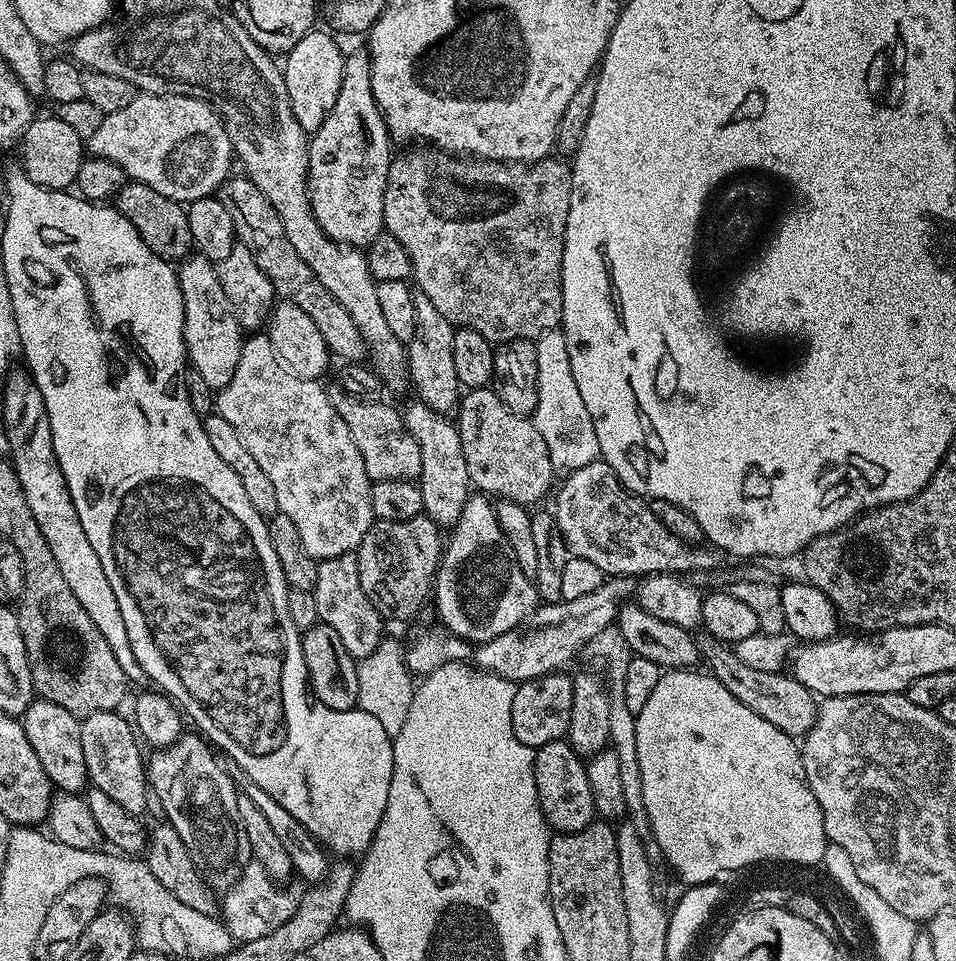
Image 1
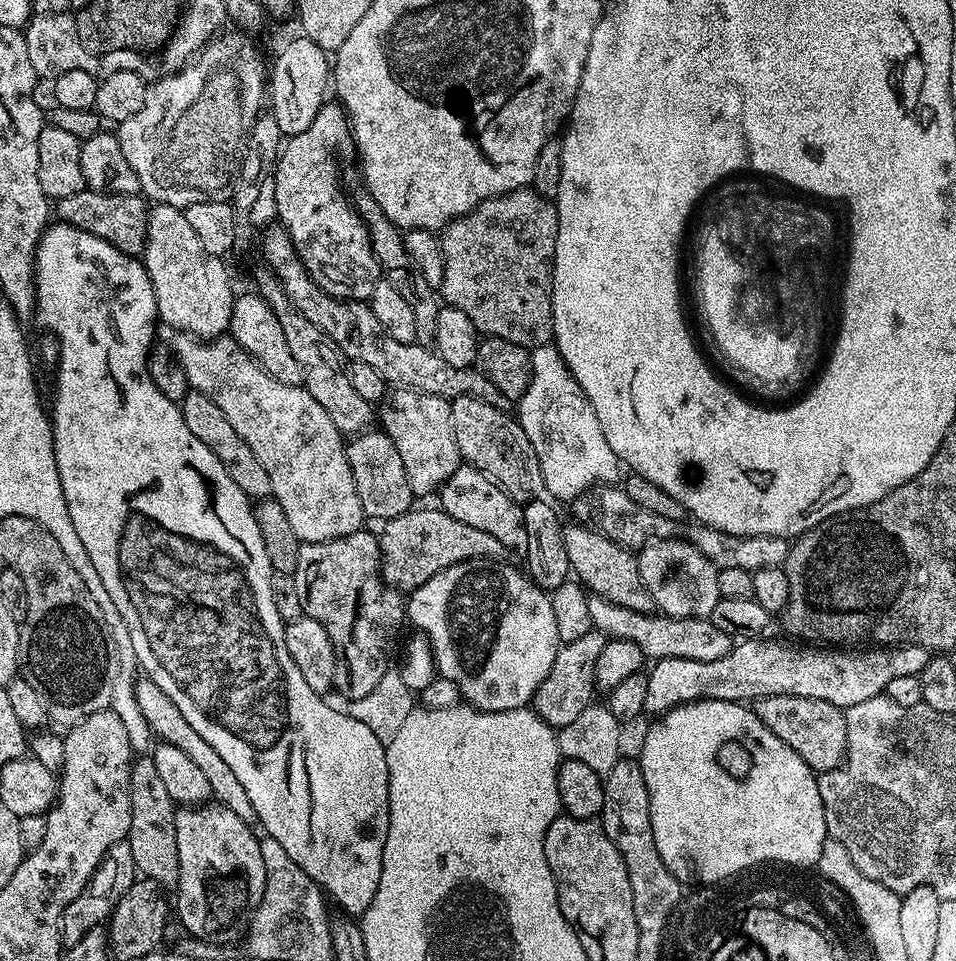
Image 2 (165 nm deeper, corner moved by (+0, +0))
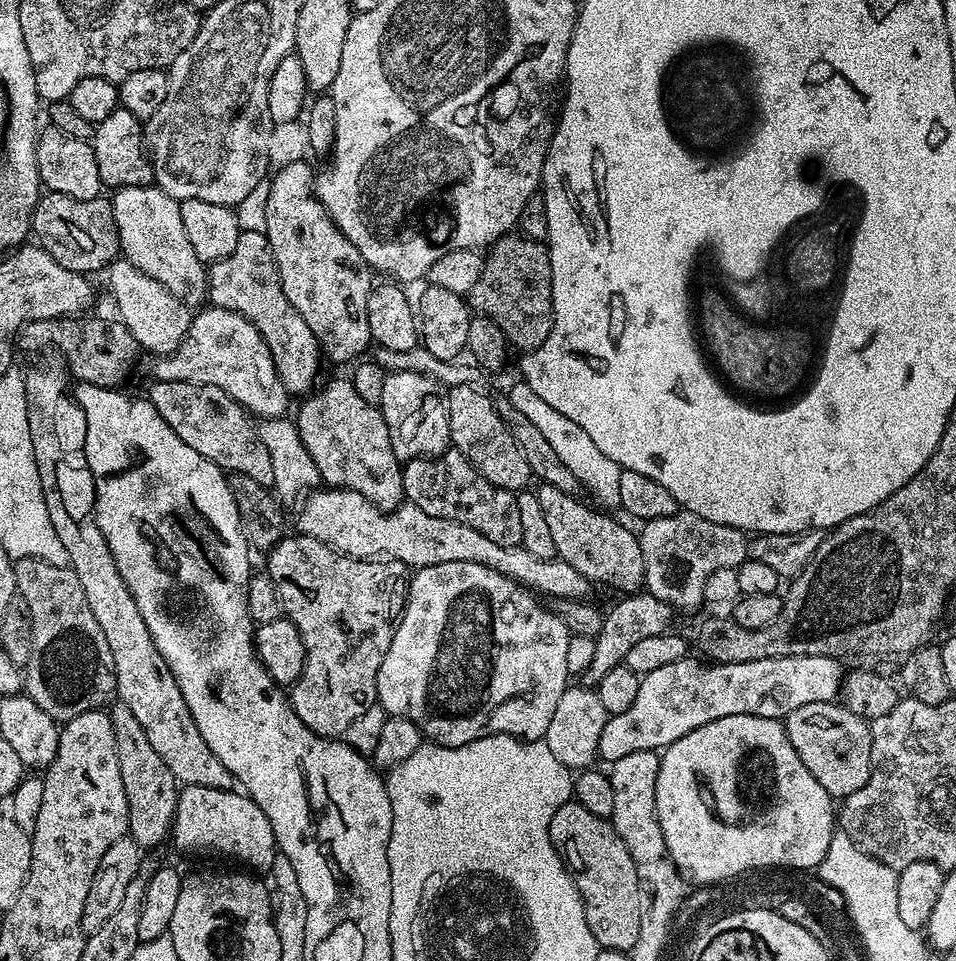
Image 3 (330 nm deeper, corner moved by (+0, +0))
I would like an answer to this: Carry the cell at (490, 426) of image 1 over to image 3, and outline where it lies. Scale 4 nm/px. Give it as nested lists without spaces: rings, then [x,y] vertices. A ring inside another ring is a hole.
[[[463,384],[448,388],[448,417],[450,418],[450,444],[455,451],[472,463],[474,470],[482,474],[494,486],[505,488],[507,492],[519,493],[533,483],[534,477],[526,462],[526,454],[518,450],[514,434],[508,423],[498,414],[495,399],[475,384]]]

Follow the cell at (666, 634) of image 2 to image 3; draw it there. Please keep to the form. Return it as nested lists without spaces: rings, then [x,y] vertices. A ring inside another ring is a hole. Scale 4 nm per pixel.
[[[324,486],[313,491],[300,506],[296,524],[303,535],[328,544],[336,552],[355,556],[357,560],[397,560],[407,564],[412,570],[442,562],[474,562],[511,577],[535,593],[542,592],[552,600],[578,600],[589,595],[589,580],[578,574],[578,570],[574,570],[570,562],[559,558],[543,560],[530,554],[530,550],[523,546],[498,546],[498,542],[486,538],[486,534],[478,534],[474,526],[462,526],[462,522],[434,518],[434,514],[418,510],[416,504],[405,502],[393,512],[384,512],[374,502],[362,498],[362,494],[354,490]]]

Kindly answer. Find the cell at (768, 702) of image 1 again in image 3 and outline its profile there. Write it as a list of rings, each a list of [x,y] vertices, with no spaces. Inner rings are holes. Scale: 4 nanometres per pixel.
[[[828,701],[799,707],[798,710],[792,711],[788,717],[785,717],[784,725],[791,745],[794,746],[795,753],[801,758],[802,764],[806,766],[810,774],[818,779],[822,788],[833,799],[842,800],[868,784],[873,765],[872,730],[869,721],[863,716],[854,714],[841,703]]]

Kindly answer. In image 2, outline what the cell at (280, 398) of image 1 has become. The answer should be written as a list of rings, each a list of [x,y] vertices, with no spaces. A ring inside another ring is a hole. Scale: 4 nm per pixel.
[[[173,331],[171,335],[172,337],[167,337],[166,343],[178,358],[182,370],[186,370],[189,389],[193,392],[206,394],[206,398],[210,398],[214,402],[214,406],[218,406],[218,410],[222,410],[222,414],[226,414],[230,426],[234,426],[234,430],[238,430],[238,435],[242,437],[242,442],[246,442],[246,446],[250,446],[250,450],[254,450],[254,458],[258,458],[258,462],[262,462],[263,468],[266,469],[266,474],[270,474],[272,496],[280,503],[282,510],[286,510],[286,518],[294,529],[296,537],[305,544],[313,544],[314,542],[330,542],[334,538],[342,538],[346,534],[354,534],[361,531],[365,527],[366,517],[362,510],[362,502],[358,498],[358,486],[354,486],[354,474],[350,470],[345,437],[334,426],[334,422],[330,422],[330,414],[326,414],[326,410],[322,410],[322,406],[318,402],[314,402],[312,395],[303,386],[283,384],[275,380],[265,368],[261,368],[253,360],[250,353],[237,346],[231,335],[217,336],[216,339],[210,341],[198,340],[195,336],[191,336],[189,332]]]

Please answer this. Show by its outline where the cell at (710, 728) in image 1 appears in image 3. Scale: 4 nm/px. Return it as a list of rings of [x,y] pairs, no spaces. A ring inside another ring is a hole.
[[[734,714],[726,718],[718,718],[714,722],[706,722],[706,726],[698,726],[698,730],[690,730],[678,742],[669,744],[663,749],[658,770],[658,786],[656,787],[656,805],[658,806],[658,822],[662,826],[662,838],[666,838],[668,857],[676,864],[685,881],[698,886],[701,880],[713,880],[715,876],[728,876],[728,872],[737,872],[739,868],[748,868],[748,864],[807,864],[810,870],[819,869],[822,858],[826,858],[826,846],[830,846],[830,838],[834,831],[834,800],[828,795],[821,783],[802,764],[787,736],[785,725],[779,720],[758,718],[746,714]]]

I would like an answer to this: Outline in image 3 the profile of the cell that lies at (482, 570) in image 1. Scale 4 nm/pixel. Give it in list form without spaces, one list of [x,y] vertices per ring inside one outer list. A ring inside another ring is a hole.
[[[442,562],[415,569],[408,581],[408,599],[403,601],[402,611],[395,625],[396,633],[390,642],[390,650],[386,650],[386,658],[382,658],[382,666],[378,670],[376,687],[378,704],[384,708],[389,717],[401,716],[416,724],[425,741],[441,744],[447,748],[457,748],[483,736],[498,734],[516,736],[520,740],[543,740],[546,726],[550,726],[550,718],[558,707],[558,698],[562,698],[562,694],[570,686],[570,673],[566,670],[566,646],[570,633],[556,615],[545,605],[543,608],[535,599],[537,597],[528,588],[512,580],[511,577],[498,574],[474,562]]]

